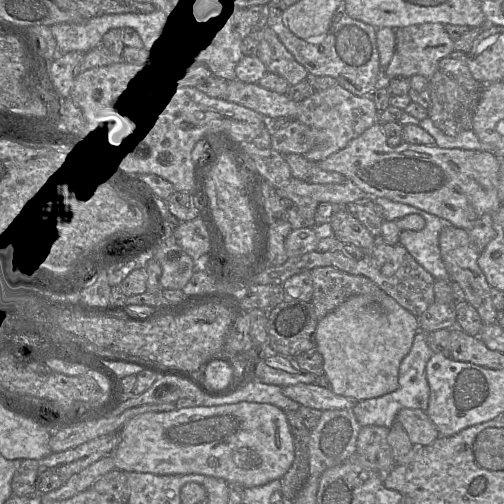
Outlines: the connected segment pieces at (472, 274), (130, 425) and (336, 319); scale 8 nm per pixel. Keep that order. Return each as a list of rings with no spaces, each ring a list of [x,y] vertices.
[[[447,225],[439,235],[439,247],[445,268],[449,274],[449,280],[457,283],[464,292],[465,300],[479,313],[484,324],[494,324],[497,320],[498,311],[494,308],[491,299],[492,287],[478,265],[480,250],[469,237],[465,229]]]
[[[242,401],[137,415],[121,427],[120,443],[112,458],[115,468],[121,471],[201,474],[251,488],[283,477],[293,463],[294,444],[282,409],[272,404]]]
[[[384,291],[355,295],[318,321],[316,350],[323,357],[330,389],[355,401],[380,397],[399,386],[399,367],[419,331],[418,317]]]

